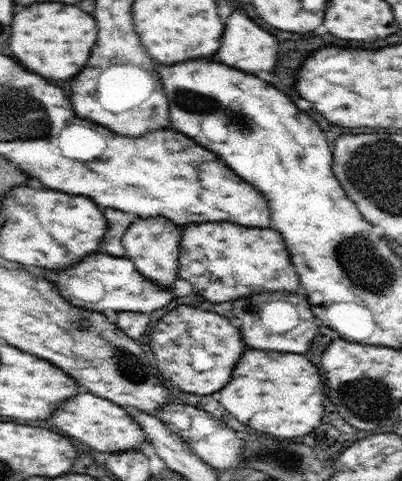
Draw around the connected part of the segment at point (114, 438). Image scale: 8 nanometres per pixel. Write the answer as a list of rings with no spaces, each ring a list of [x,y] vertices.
[[[90,391],[76,393],[76,396],[64,400],[62,404],[57,404],[51,416],[52,424],[58,430],[66,432],[66,436],[78,438],[80,442],[92,446],[94,450],[102,452],[102,456],[108,456],[110,453],[117,453],[121,450],[140,449],[146,452],[150,448],[150,438],[132,417],[132,413],[129,414],[126,408],[111,400],[100,398]]]

